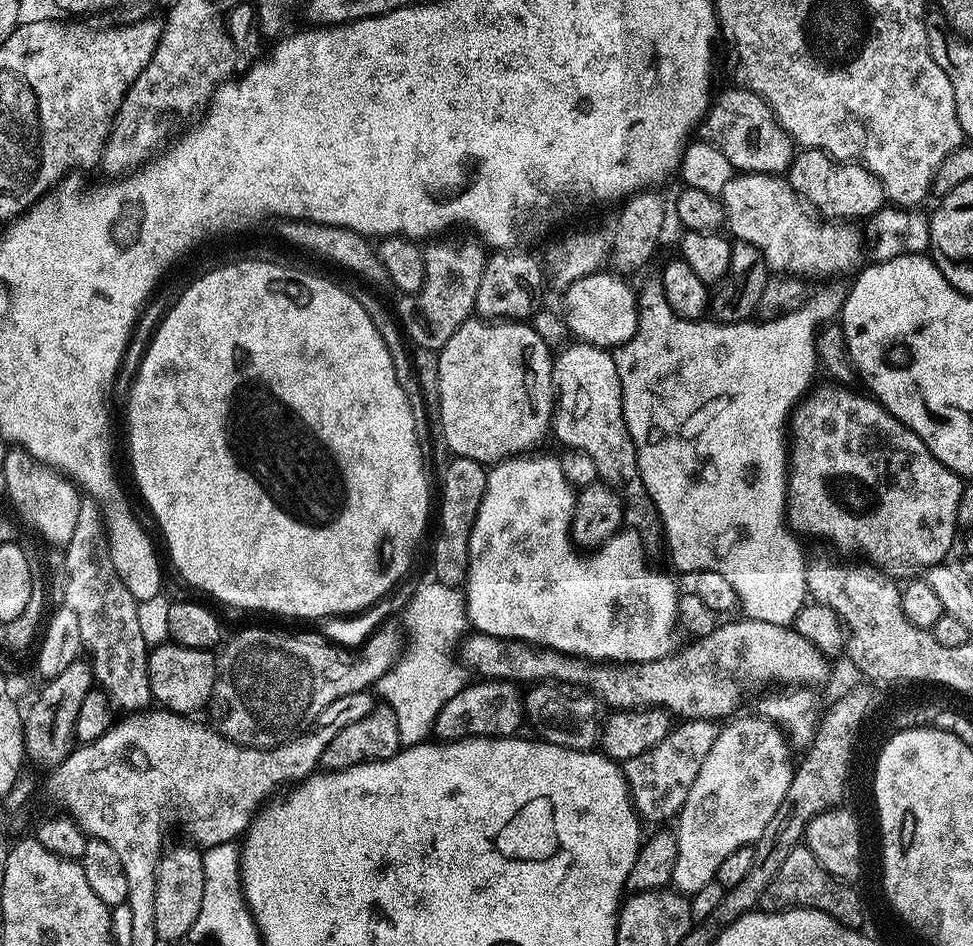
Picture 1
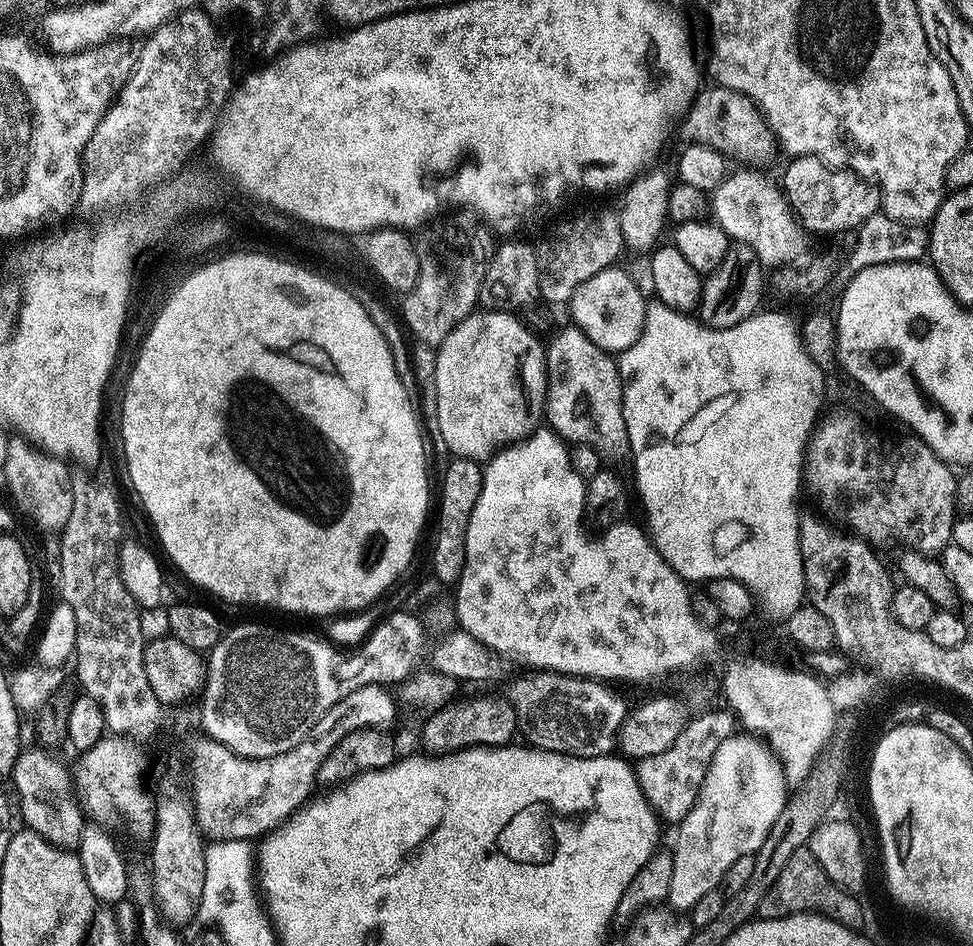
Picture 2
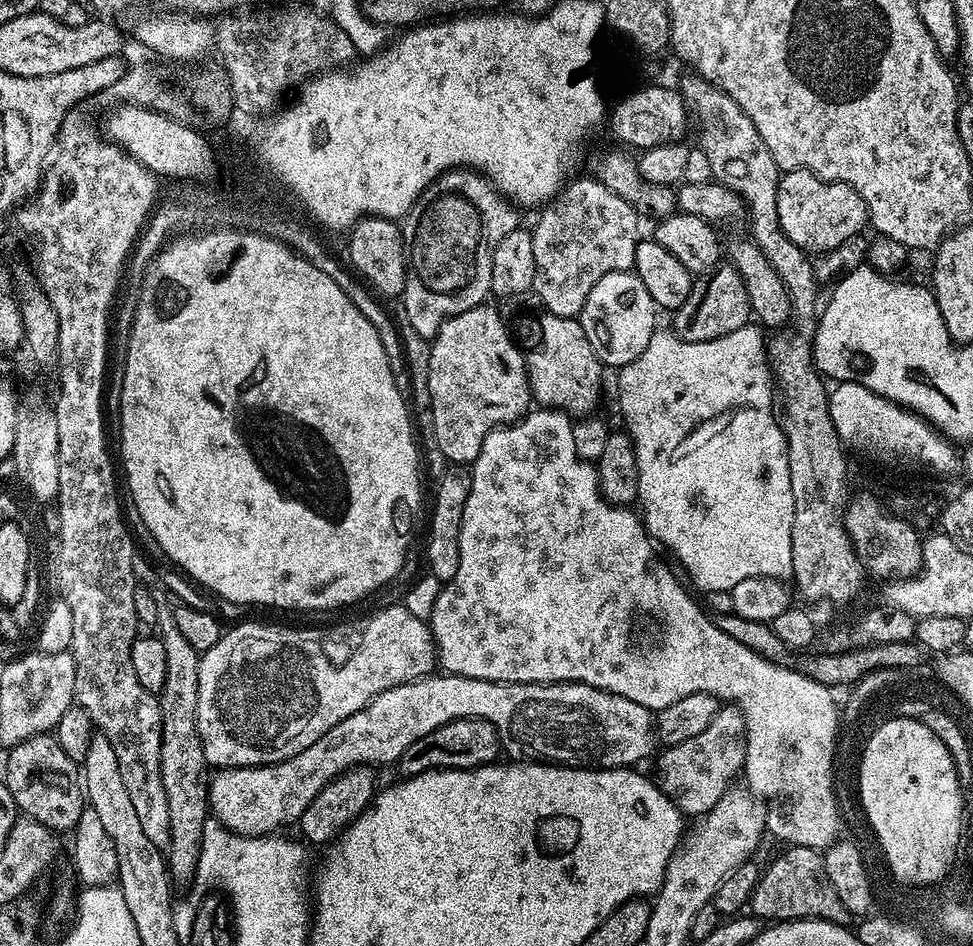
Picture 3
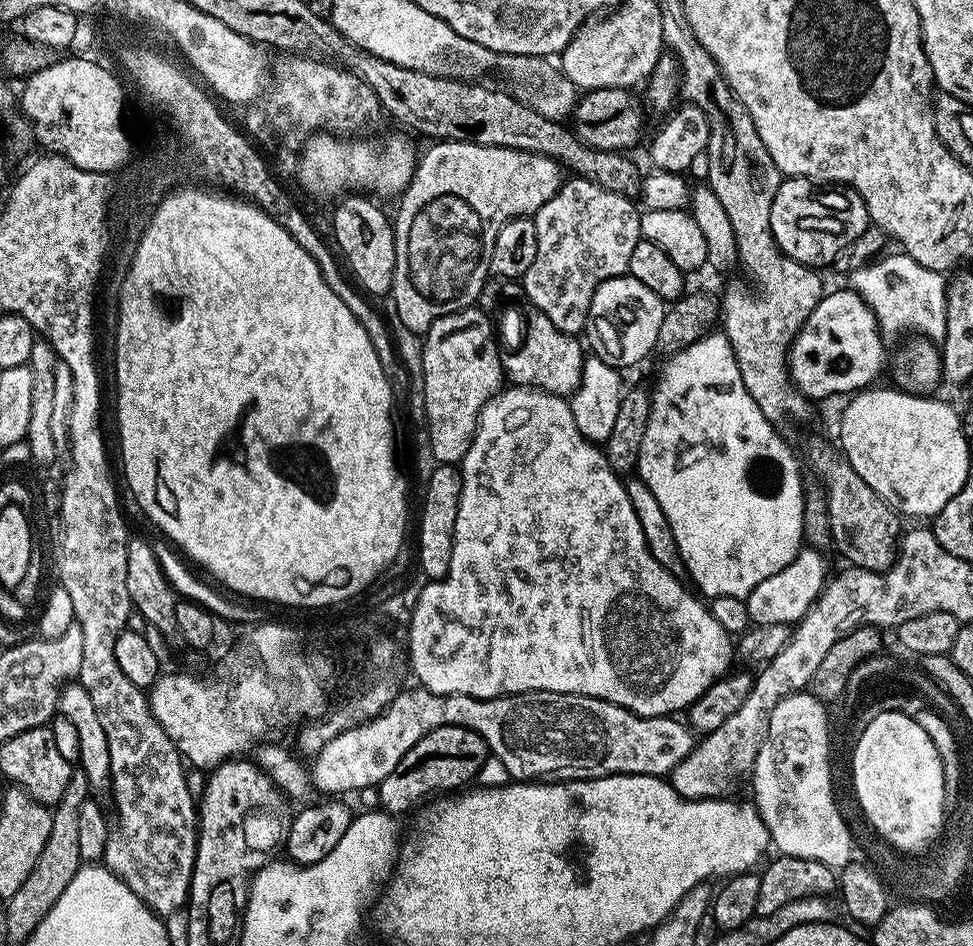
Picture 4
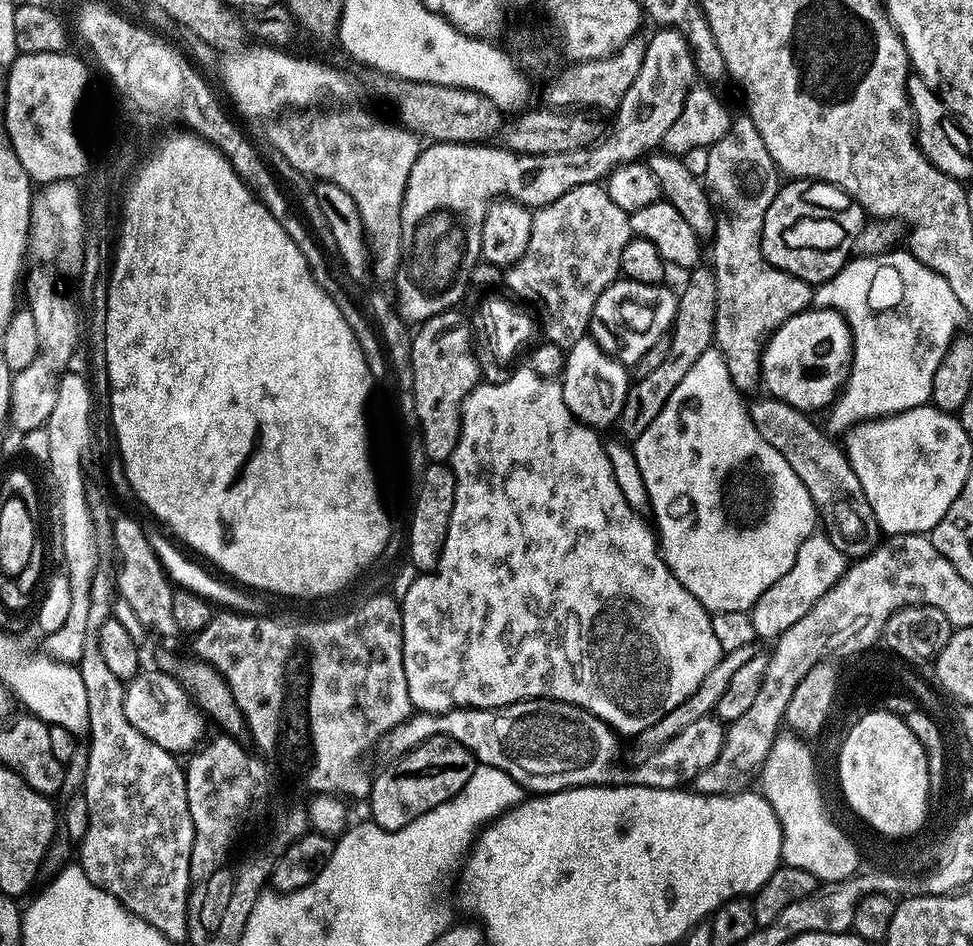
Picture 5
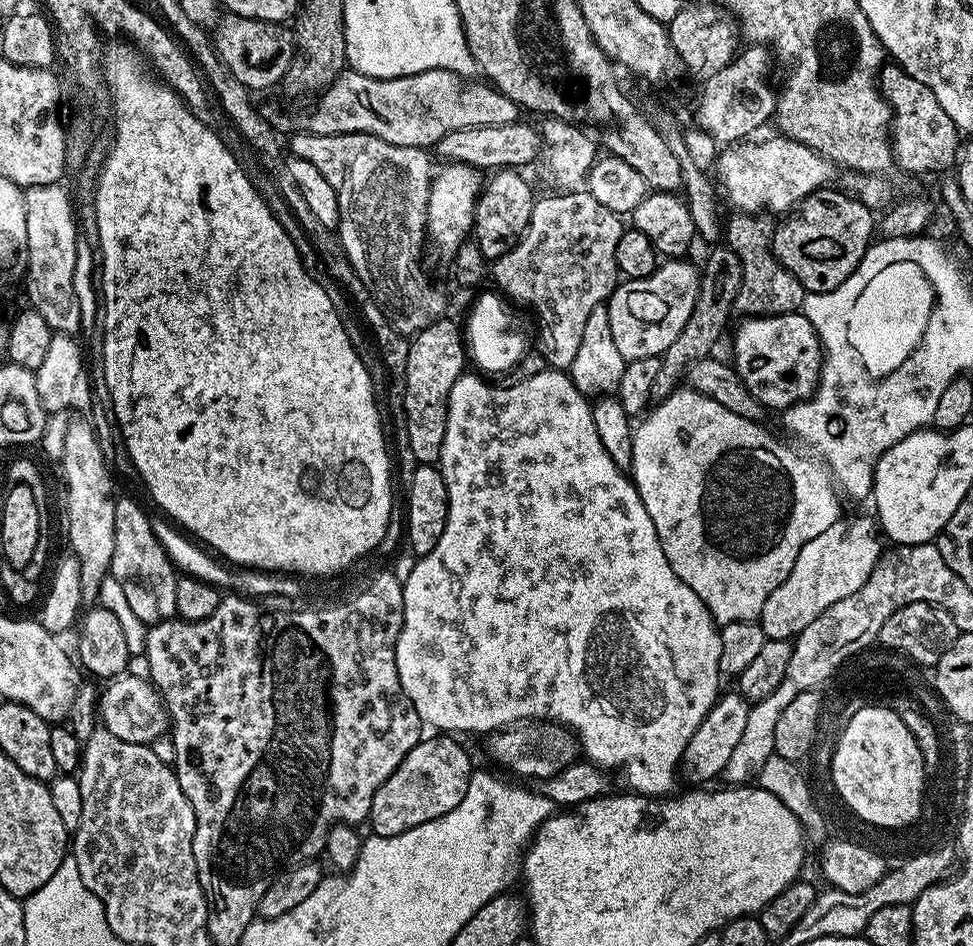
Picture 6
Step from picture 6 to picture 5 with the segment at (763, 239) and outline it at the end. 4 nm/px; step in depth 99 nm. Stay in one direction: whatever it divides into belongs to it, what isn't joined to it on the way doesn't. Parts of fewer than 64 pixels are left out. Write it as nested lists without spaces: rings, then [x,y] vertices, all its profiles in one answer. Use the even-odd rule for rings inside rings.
[[[737,115],[726,134],[722,134],[720,141],[708,149],[706,174],[702,180],[708,195],[712,197],[713,205],[718,209],[716,235],[711,241],[712,256],[716,259],[714,271],[717,291],[714,344],[724,355],[732,383],[741,390],[747,390],[752,383],[760,380],[760,356],[764,352],[764,345],[787,320],[794,318],[799,312],[808,311],[813,303],[814,288],[802,278],[778,270],[773,264],[766,262],[762,254],[762,222],[766,222],[766,210],[770,210],[770,202],[774,202],[782,187],[782,173],[774,158],[770,158],[770,150],[766,150],[766,142],[762,142],[762,134],[758,134],[751,115],[743,115]]]

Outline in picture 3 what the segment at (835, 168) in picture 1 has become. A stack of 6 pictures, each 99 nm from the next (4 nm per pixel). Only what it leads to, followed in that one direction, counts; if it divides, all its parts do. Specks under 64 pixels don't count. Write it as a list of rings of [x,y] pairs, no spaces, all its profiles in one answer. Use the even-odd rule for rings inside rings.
[[[799,168],[784,172],[780,177],[778,222],[790,242],[809,254],[821,254],[834,251],[851,236],[863,233],[869,223],[868,208],[849,184],[823,180],[821,176]]]

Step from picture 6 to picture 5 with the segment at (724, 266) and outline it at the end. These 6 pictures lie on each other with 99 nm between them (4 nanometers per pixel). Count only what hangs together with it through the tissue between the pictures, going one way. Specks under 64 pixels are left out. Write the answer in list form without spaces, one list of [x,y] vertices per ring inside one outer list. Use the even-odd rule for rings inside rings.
[[[701,266],[693,268],[687,273],[688,285],[684,289],[679,289],[678,299],[676,301],[676,320],[670,329],[670,343],[666,358],[662,358],[662,363],[656,369],[650,370],[650,374],[639,377],[629,387],[628,397],[622,406],[622,414],[618,421],[619,435],[635,442],[662,414],[670,394],[674,394],[674,386],[686,378],[686,370],[702,358],[706,349],[713,347],[716,335],[714,334],[714,320],[716,318],[716,274],[711,267]],[[637,383],[637,384],[636,384]],[[629,436],[629,437],[628,437]]]

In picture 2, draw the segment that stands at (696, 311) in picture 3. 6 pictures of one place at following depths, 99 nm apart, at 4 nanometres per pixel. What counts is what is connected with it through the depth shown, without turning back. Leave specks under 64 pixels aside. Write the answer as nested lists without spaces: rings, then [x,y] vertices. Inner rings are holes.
[[[729,243],[726,250],[726,258],[713,272],[707,273],[703,277],[704,289],[700,295],[700,306],[698,309],[698,319],[706,328],[733,328],[738,326],[746,318],[750,318],[761,307],[760,299],[764,296],[764,272],[765,265],[760,263],[759,258],[754,254],[754,250],[745,244]]]

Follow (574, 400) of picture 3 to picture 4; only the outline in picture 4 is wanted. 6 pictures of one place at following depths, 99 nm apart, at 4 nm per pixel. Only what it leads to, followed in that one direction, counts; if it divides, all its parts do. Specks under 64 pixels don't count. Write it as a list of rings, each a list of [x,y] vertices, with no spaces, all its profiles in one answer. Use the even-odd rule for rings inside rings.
[[[529,311],[524,326],[524,341],[503,357],[507,383],[521,388],[534,388],[538,392],[549,392],[555,396],[571,397],[580,388],[582,366],[586,359],[585,345],[580,345],[576,340],[579,339],[573,333],[563,332],[554,326],[546,314]]]

